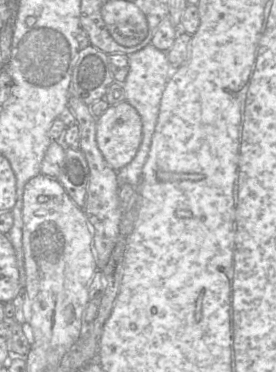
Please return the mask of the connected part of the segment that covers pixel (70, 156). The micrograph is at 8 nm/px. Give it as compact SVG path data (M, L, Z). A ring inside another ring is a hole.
M65 148L64 163L57 179L73 202L84 209L89 185L89 167L81 149Z

